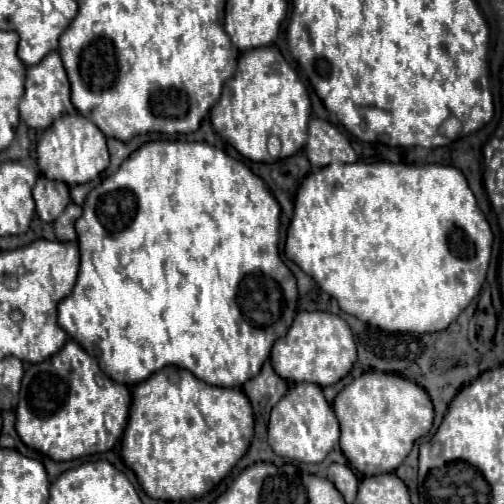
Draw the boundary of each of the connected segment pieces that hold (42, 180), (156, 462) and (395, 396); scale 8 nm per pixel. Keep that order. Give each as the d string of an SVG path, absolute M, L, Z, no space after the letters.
M44 175L38 177L32 193L34 193L38 217L42 221L48 221L48 223L52 223L70 203L68 185L62 181L52 181Z
M164 367L138 383L132 393L132 407L128 425L122 437L124 463L136 473L142 489L152 499L192 501L218 485L236 461L246 453L254 431L252 405L240 389L214 387L196 379L190 371L180 367Z
M368 371L346 385L334 399L340 421L340 449L362 475L392 473L408 457L414 441L432 429L434 407L428 393L414 381L396 375Z

